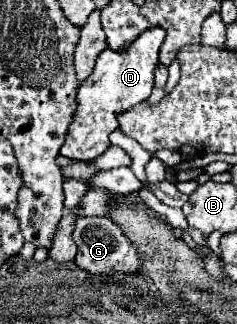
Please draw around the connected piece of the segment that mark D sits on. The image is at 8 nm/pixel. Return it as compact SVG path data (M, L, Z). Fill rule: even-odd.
M148 28L140 34L128 52L114 52L106 48L96 62L94 72L80 84L78 90L78 110L74 114L74 122L68 130L66 142L60 148L60 154L70 160L84 160L90 162L98 158L108 146L108 136L112 130L118 128L118 114L134 108L136 104L144 102L154 86L154 68L158 66L158 48L164 42L166 32L162 28Z

